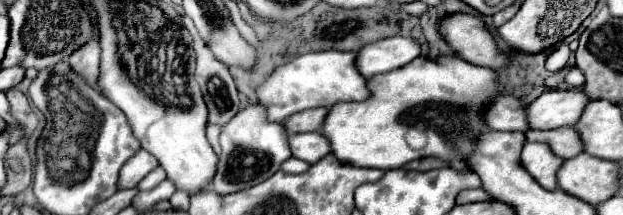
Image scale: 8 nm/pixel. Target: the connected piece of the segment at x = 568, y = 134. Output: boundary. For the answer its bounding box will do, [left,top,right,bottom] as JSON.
[525,128,583,158]

